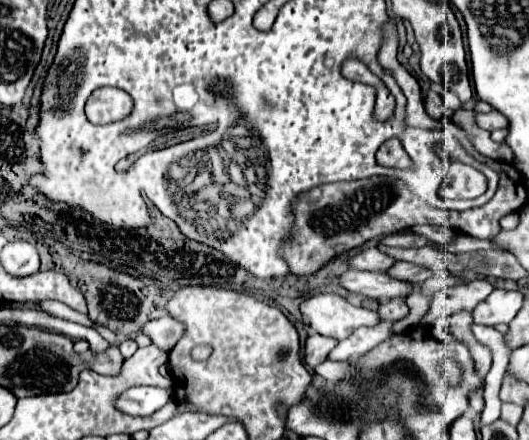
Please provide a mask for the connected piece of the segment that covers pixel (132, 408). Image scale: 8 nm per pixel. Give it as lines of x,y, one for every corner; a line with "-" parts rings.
132,386
118,396
114,406
128,416
150,416
168,402
172,402
172,388
162,390
152,386

